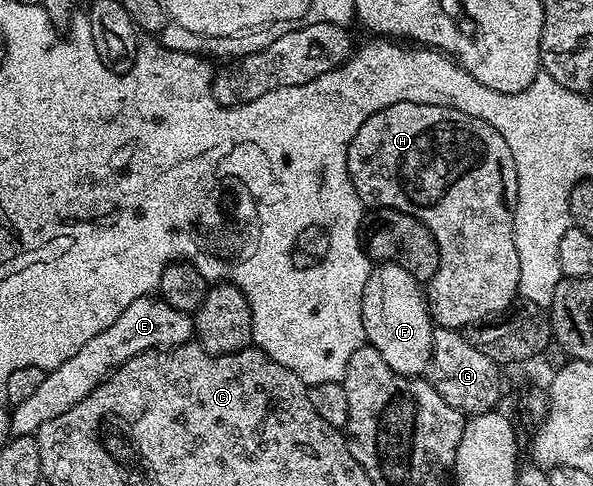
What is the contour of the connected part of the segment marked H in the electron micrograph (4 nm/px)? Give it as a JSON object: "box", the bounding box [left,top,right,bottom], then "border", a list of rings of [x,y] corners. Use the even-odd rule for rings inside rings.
{"box":[348,101,520,329],"border":[[[400,101],[396,105],[388,105],[388,109],[373,111],[366,118],[364,125],[352,137],[348,145],[348,173],[356,193],[363,204],[370,209],[399,211],[416,217],[436,237],[436,245],[440,249],[440,265],[436,273],[425,284],[424,294],[426,306],[430,308],[430,318],[438,327],[461,329],[469,323],[480,323],[497,317],[519,298],[520,257],[516,257],[516,237],[514,236],[514,206],[518,200],[518,182],[516,181],[516,165],[512,161],[512,149],[508,149],[508,141],[492,129],[480,117],[468,117],[468,113],[460,113],[460,109],[452,109],[444,105],[424,105],[412,101]]]}

